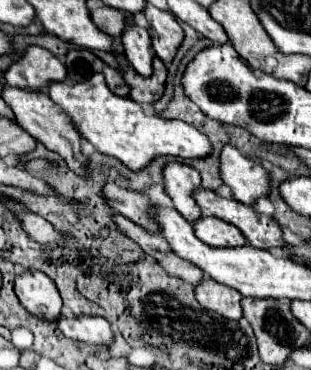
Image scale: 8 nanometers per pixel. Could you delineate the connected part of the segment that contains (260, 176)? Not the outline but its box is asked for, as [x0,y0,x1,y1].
[219,145,267,205]

